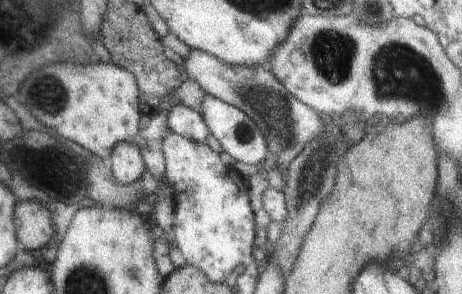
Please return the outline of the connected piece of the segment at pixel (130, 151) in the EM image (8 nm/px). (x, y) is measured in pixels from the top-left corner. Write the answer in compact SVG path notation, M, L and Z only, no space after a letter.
M119 142L113 148L107 163L118 184L137 182L147 170L140 154L139 142Z

